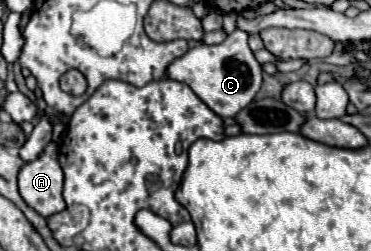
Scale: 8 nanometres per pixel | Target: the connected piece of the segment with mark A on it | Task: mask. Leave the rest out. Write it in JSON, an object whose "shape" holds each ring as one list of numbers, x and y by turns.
{"shape":[[50,142,34,162,24,162,18,172,18,188,28,206,50,216,66,208,62,198,64,174,58,164,58,148]]}

